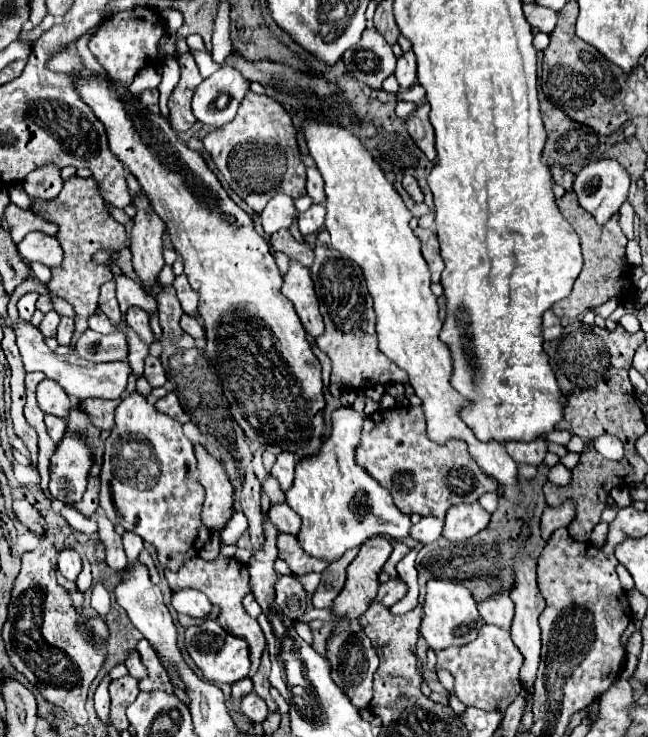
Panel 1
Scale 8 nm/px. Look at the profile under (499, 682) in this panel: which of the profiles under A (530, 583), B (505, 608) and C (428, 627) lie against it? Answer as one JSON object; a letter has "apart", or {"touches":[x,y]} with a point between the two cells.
{"A":{"touches":[522,659]},"B":{"touches":[497,626]},"C":{"touches":[463,644]}}

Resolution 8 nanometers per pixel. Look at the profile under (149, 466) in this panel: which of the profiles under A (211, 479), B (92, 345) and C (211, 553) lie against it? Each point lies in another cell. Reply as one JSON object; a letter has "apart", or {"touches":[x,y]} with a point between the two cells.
{"A":{"touches":[203,489]},"B":"apart","C":{"touches":[205,543]}}

